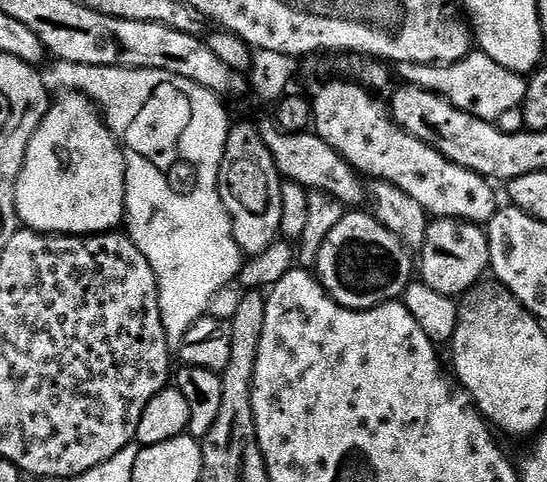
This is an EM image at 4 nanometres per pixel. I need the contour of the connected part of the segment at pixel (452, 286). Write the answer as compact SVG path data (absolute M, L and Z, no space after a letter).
M436 217L428 224L425 243L417 257L417 273L424 283L433 287L433 291L462 298L463 294L484 280L490 268L491 252L484 226L471 221L458 221L455 217Z

